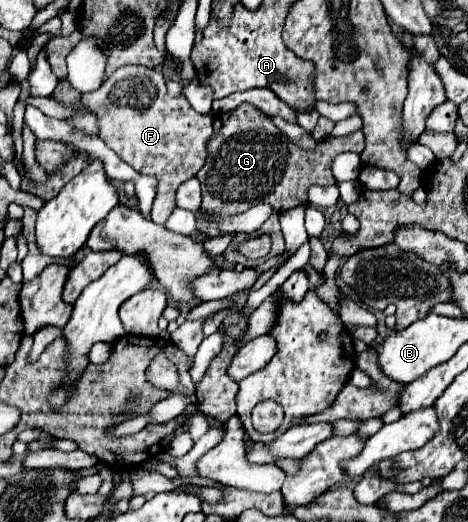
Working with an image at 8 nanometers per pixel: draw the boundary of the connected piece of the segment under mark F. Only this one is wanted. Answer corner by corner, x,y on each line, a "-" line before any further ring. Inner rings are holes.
141,65
119,67
119,71
115,71
97,91
81,95
81,105
83,105
83,109
95,113
99,137
105,141
107,147
111,147
125,163
135,167
137,173
157,177
159,189
157,189
157,197
155,197
155,203
151,209
151,221
165,223
169,219
169,215
173,213
173,209
177,207
175,205
177,187
183,181
195,177
197,171
203,167
203,161
207,159
207,141
213,133
213,117
197,113
189,105
185,95
171,97
165,91
163,75
157,73
155,69
147,69

